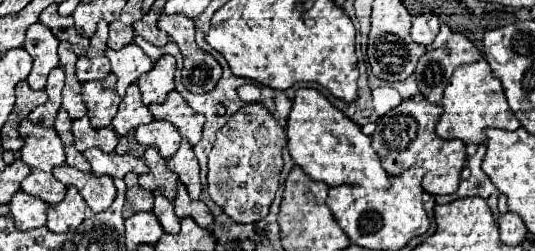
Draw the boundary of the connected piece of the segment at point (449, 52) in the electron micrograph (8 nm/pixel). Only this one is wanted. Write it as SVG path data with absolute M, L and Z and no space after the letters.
M452 33L444 47L428 51L420 57L414 71L420 93L430 103L438 105L454 69L464 63L476 63L480 59L484 59L484 55L462 33Z

